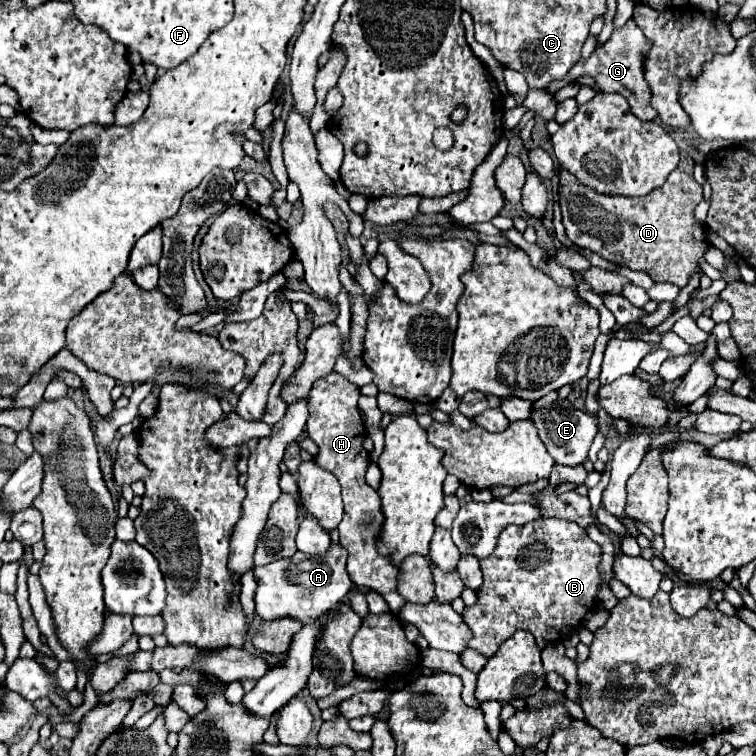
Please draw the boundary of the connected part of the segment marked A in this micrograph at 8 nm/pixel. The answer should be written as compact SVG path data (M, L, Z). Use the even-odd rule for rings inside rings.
M332 544L324 556L296 554L288 560L276 560L272 564L254 568L256 576L256 612L262 620L274 620L280 616L296 616L298 620L316 620L328 610L336 608L352 590L352 580L346 572L348 552L340 544Z

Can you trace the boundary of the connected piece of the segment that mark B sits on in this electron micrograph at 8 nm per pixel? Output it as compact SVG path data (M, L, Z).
M544 518L534 520L524 526L506 526L500 536L494 552L480 560L484 572L484 582L476 592L478 600L474 606L466 606L462 612L464 624L472 632L468 648L478 650L482 656L490 658L496 654L500 644L508 640L516 630L528 630L536 638L536 646L544 650L552 642L564 640L568 634L576 632L584 616L594 608L594 598L600 590L600 546L588 538L588 534L568 520Z

